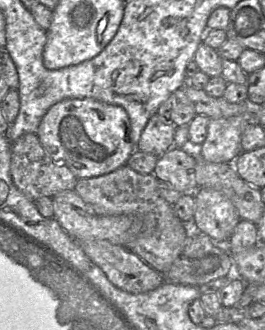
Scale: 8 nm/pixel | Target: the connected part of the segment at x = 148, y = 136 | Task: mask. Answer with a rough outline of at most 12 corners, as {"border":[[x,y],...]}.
{"border":[[149,118],[136,149],[160,156],[174,146],[172,123]]}

